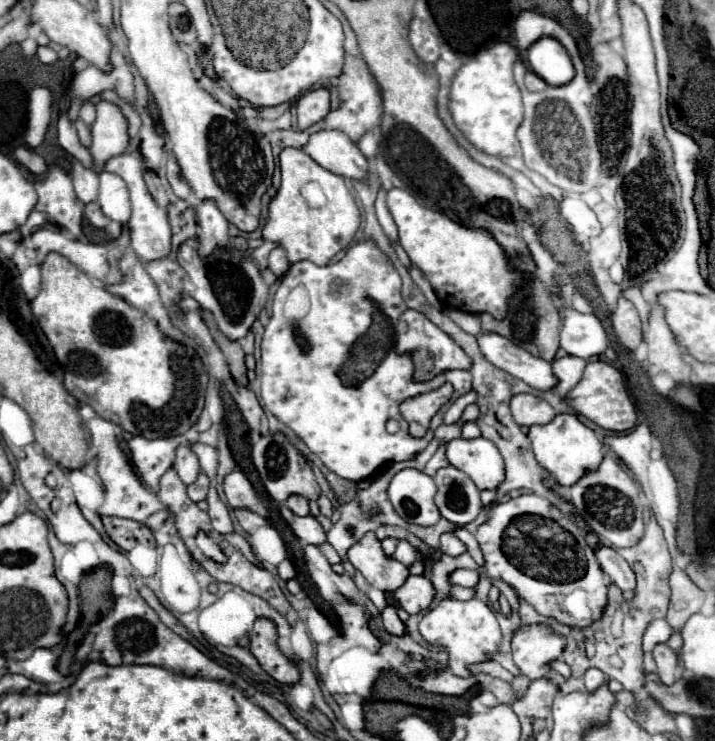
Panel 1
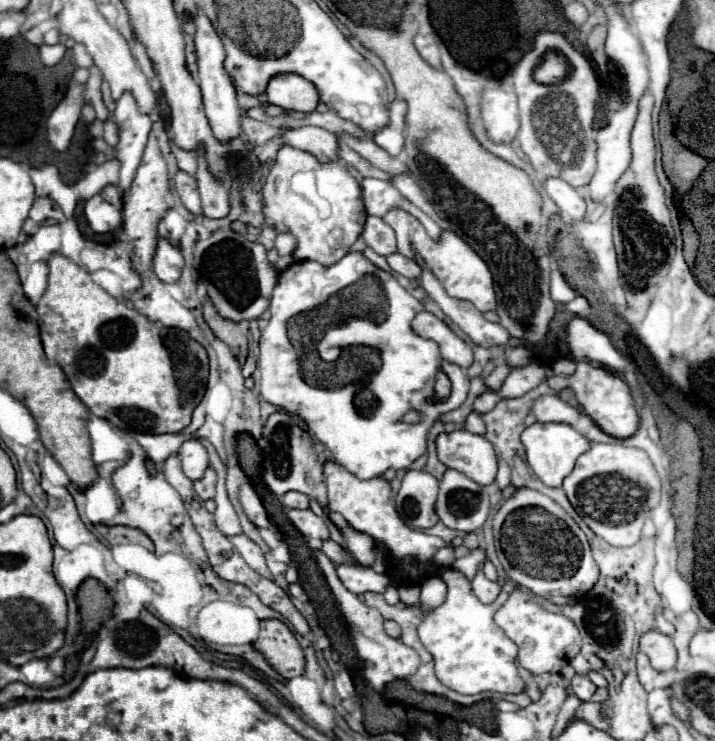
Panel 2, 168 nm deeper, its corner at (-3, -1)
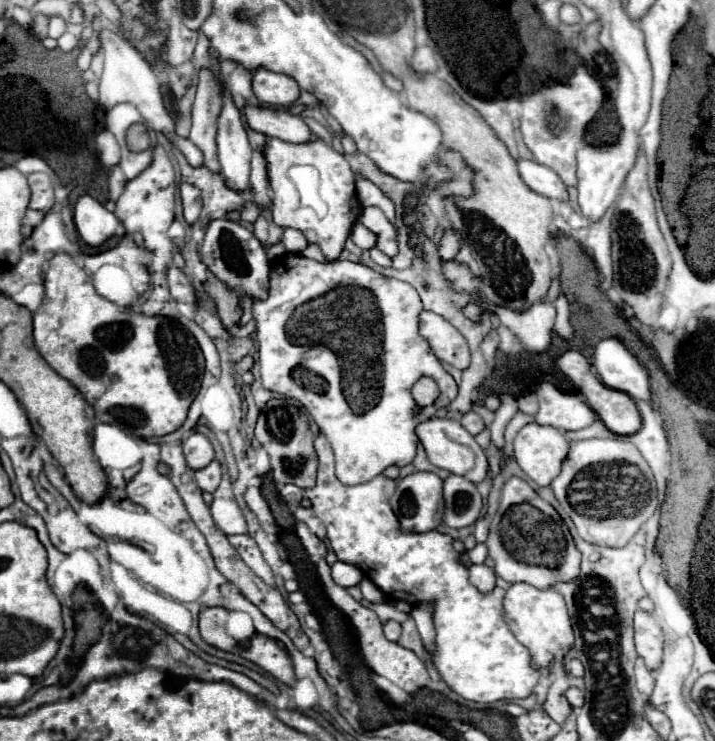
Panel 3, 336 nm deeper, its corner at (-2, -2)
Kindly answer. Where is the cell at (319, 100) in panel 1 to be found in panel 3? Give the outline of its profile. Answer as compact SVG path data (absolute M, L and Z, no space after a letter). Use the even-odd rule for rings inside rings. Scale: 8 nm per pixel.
M257 69L253 73L253 91L261 103L273 107L287 107L301 95L301 89L293 77L267 69Z

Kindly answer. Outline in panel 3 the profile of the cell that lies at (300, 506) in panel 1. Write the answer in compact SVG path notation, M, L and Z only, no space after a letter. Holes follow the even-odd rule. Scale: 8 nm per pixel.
M283 485L281 487L281 497L283 497L283 501L287 505L299 505L301 499L303 499L303 495L305 495L305 491L299 489L297 485Z

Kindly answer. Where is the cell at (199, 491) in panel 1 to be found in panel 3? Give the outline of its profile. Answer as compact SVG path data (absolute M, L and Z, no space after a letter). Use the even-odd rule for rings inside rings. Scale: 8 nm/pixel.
M211 461L205 469L195 471L195 481L197 481L201 491L213 493L217 489L219 481L221 481L221 465L219 465L219 461Z

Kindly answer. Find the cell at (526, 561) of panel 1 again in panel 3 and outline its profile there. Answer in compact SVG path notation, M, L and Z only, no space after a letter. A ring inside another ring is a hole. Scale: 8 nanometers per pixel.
M509 477L501 489L501 501L499 509L491 519L489 527L489 539L487 539L489 559L493 561L493 569L497 577L503 577L509 583L529 583L537 589L549 589L555 583L567 583L575 581L581 573L581 551L575 547L575 541L565 525L565 521L559 517L559 513L543 501L527 481L519 477Z

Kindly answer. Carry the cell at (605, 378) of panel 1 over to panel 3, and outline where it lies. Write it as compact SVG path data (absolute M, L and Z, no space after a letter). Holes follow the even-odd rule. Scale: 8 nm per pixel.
M567 351L557 359L557 367L571 379L573 387L585 397L587 405L599 415L599 419L605 423L605 427L617 435L633 435L635 431L639 431L641 427L641 415L639 409L635 405L635 401L617 389L611 389L607 385L603 385L591 371L589 371L589 363L585 357L579 355L579 351Z

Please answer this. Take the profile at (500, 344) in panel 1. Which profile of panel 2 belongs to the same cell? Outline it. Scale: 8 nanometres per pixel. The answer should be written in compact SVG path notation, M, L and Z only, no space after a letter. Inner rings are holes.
M414 254L416 264L420 266L422 274L418 278L420 286L426 290L426 294L442 308L442 312L456 322L476 344L490 348L496 344L508 344L510 334L506 332L504 326L488 322L484 318L484 314L480 310L476 310L476 306L468 300L456 300L452 296L448 296L442 288L442 284L438 282L438 278L432 274L432 270L424 264L424 260L420 258L420 254Z

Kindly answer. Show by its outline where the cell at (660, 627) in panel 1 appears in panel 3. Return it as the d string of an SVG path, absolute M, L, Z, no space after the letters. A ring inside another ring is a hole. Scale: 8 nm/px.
M639 657L635 661L635 679L637 679L637 689L643 693L643 695L651 695L653 693L653 685L655 685L655 679L651 675L651 671L645 667L643 659Z

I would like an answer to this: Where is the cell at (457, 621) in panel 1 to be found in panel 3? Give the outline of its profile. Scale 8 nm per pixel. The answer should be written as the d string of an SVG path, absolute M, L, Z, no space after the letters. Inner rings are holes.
M323 435L315 439L315 451L319 455L319 475L317 485L307 493L307 497L313 503L315 515L325 523L327 537L331 541L333 551L337 553L339 561L347 561L357 565L365 575L369 575L375 585L393 599L401 599L407 603L423 603L423 601L435 601L435 647L429 653L435 669L443 677L443 681L449 685L451 691L461 695L469 701L513 701L523 699L531 695L533 687L537 685L537 679L541 671L533 669L529 663L529 651L513 637L507 623L501 619L503 609L503 597L505 589L495 587L493 593L483 595L469 583L469 569L459 563L459 553L453 549L453 539L449 535L427 531L427 533L405 533L399 527L399 521L389 505L391 493L395 491L395 481L387 479L385 475L377 475L375 479L361 483L361 485L343 485L335 477L335 465L333 465L333 451Z

